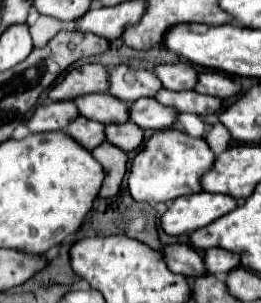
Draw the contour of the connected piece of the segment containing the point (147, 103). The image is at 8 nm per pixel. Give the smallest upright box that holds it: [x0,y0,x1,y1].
[128,99,176,129]

